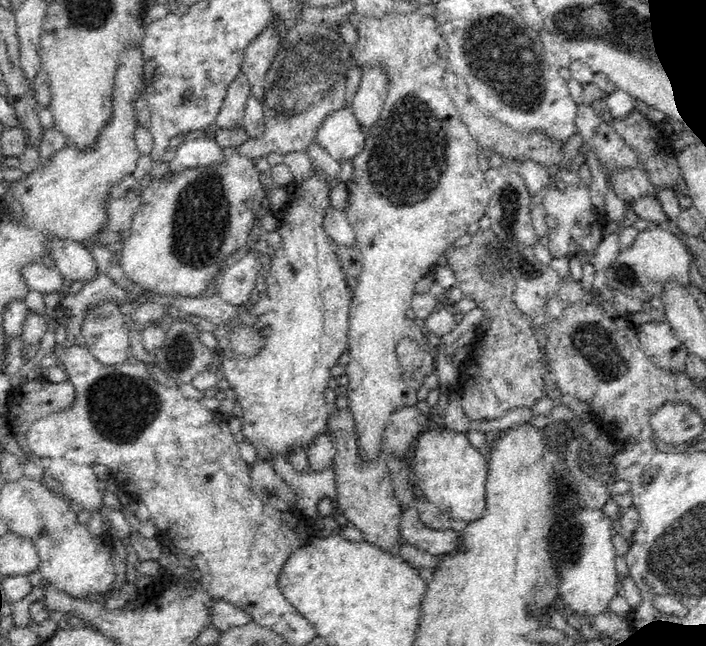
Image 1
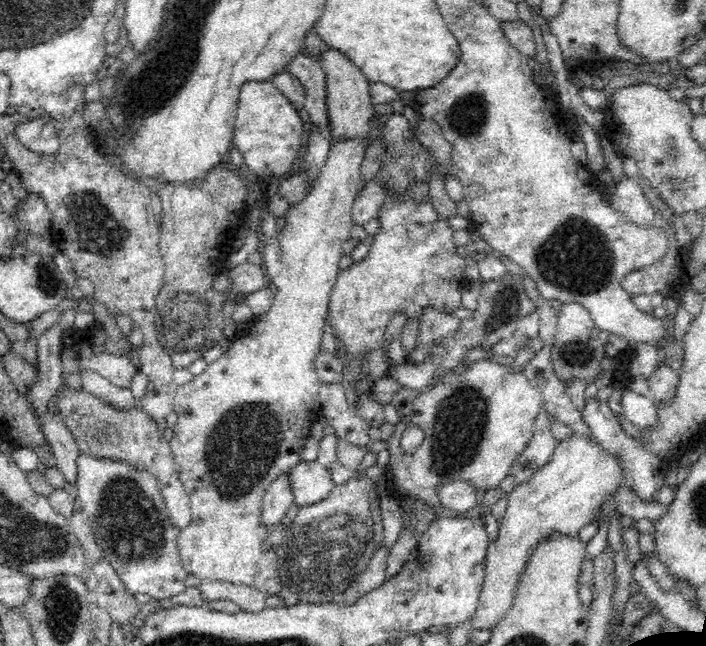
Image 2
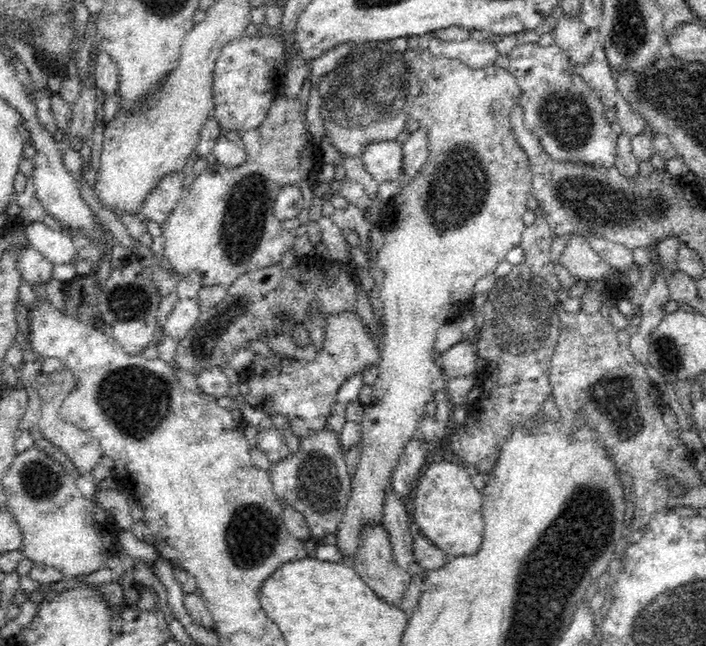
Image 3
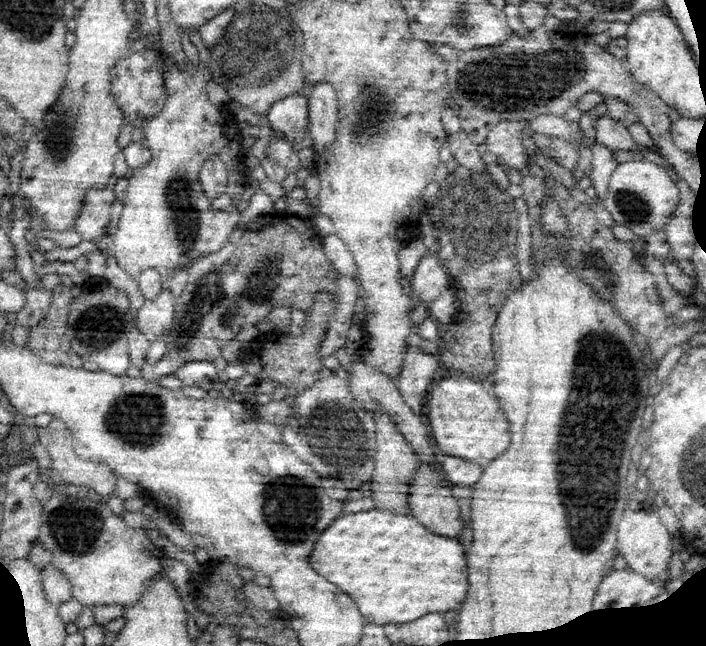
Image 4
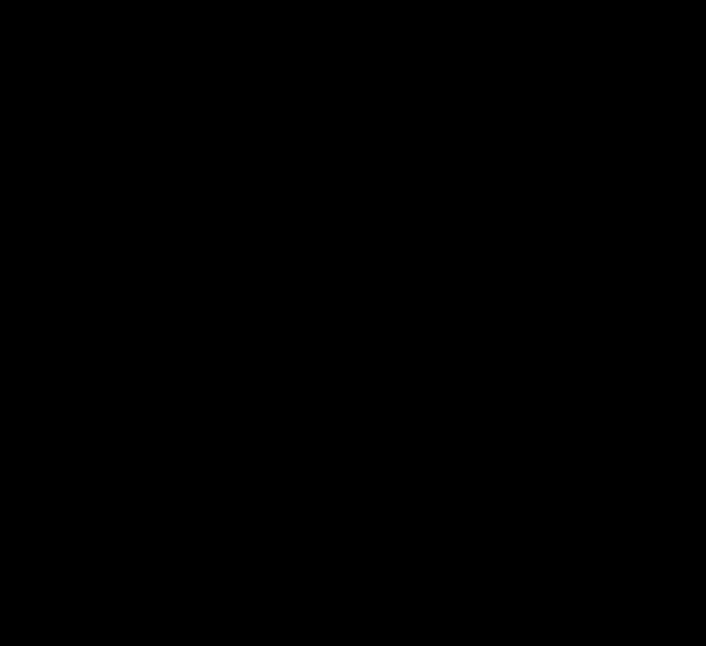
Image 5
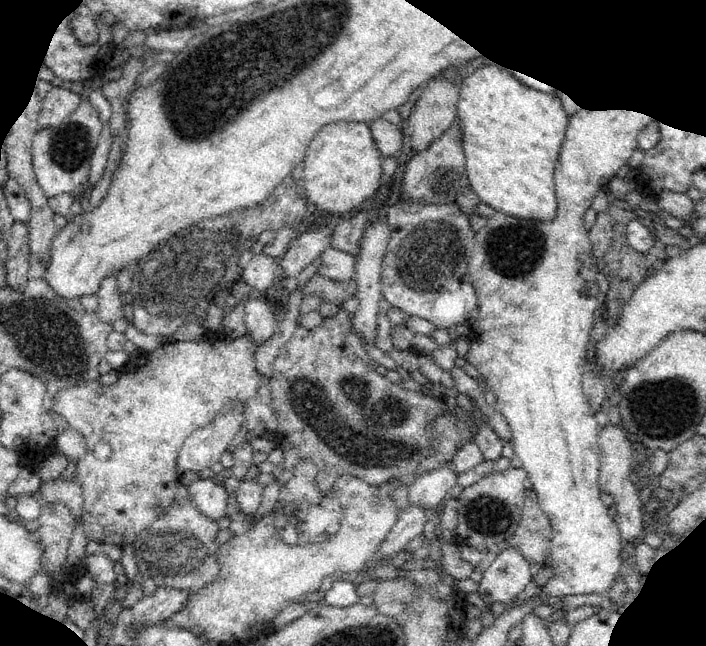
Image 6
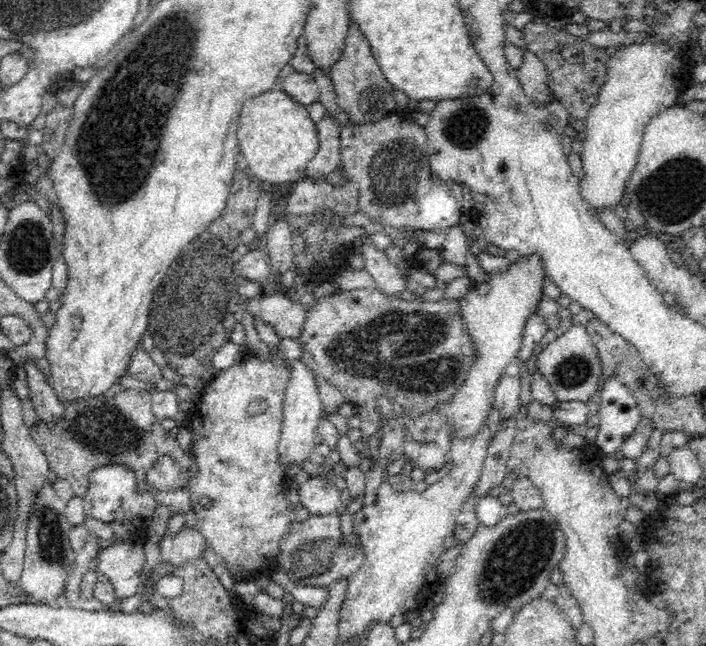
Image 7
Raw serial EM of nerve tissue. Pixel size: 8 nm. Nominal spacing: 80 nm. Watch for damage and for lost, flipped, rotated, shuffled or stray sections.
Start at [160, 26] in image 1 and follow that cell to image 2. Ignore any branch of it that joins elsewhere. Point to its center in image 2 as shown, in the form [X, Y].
[441, 584]

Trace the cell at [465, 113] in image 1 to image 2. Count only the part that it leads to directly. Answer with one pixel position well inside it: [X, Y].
[131, 437]

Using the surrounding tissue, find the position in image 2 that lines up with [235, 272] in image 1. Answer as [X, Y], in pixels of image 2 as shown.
[437, 367]

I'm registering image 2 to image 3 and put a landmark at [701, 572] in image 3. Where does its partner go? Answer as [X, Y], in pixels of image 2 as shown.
[21, 53]

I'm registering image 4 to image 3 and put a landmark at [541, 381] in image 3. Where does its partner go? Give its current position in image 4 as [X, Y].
[515, 270]

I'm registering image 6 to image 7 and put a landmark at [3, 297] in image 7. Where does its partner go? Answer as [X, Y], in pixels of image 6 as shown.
[26, 173]

